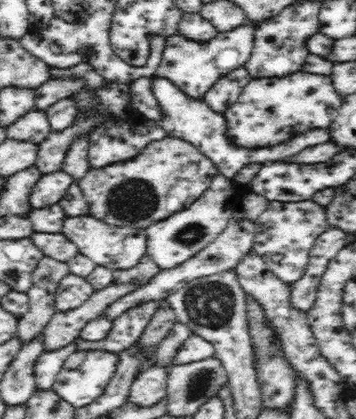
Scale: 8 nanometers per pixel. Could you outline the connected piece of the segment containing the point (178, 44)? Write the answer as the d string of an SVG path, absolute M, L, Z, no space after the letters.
M249 22L230 31L218 32L210 41L192 41L176 33L166 37L166 45L155 77L162 77L174 83L188 98L203 100L204 95L230 71L245 65L251 56L256 22Z

